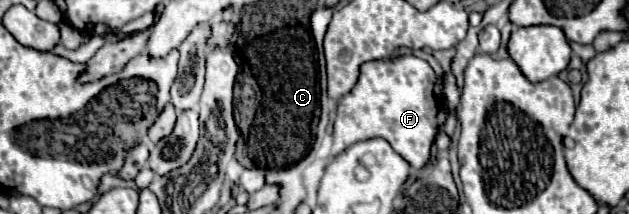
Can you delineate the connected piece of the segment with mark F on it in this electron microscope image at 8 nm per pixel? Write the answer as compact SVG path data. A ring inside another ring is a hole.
M406 54L364 62L364 66L360 66L356 86L338 102L332 132L332 156L344 152L356 142L384 138L412 168L420 170L430 160L432 142L444 126L446 116L442 82L426 60Z

